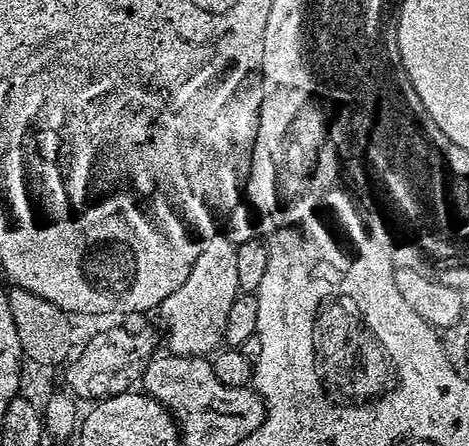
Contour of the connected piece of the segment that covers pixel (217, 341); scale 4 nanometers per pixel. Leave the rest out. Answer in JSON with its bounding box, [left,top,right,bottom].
[159,233,239,358]

